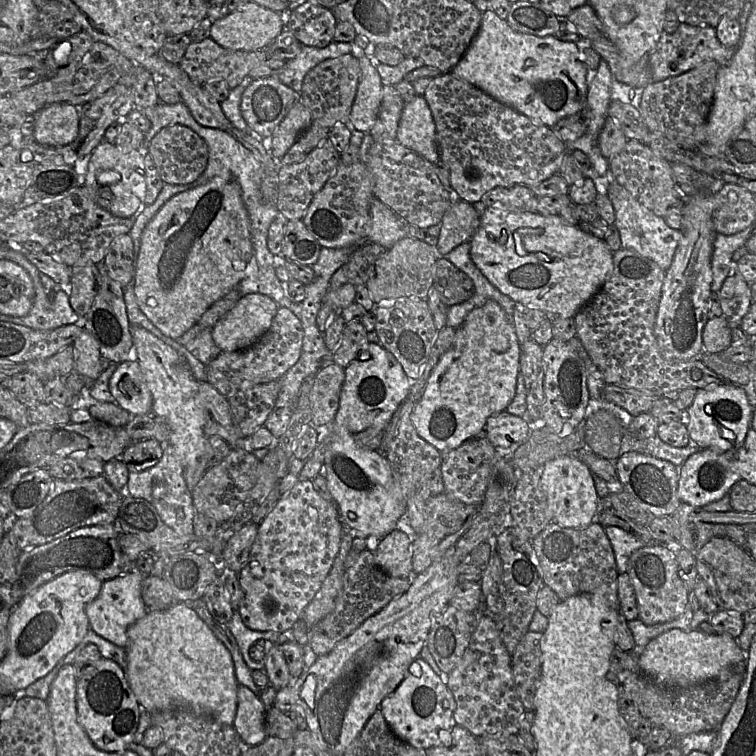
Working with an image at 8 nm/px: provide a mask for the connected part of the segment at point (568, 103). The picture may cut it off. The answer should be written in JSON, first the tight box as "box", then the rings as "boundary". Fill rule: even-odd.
{"box":[451,10,588,128],"boundary":[[[487,10],[482,13],[477,34],[451,73],[527,116],[537,125],[552,128],[560,119],[573,115],[587,106],[588,69],[582,61],[581,48],[576,43],[564,42],[555,36],[538,37],[518,32],[494,11]]]}

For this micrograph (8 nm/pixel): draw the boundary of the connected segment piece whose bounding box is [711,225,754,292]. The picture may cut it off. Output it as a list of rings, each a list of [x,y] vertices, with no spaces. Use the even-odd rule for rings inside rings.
[[[752,225],[736,234],[716,234],[711,255],[712,291],[718,292],[725,279],[736,271],[737,262],[733,261],[733,254],[737,249],[745,246],[747,240],[754,236],[751,229]]]

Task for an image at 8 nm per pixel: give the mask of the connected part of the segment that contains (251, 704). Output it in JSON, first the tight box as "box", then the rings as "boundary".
{"box":[233,684,268,746],"boundary":[[[239,684],[233,726],[246,746],[257,746],[268,736],[265,726],[266,711],[267,707],[258,695]]]}

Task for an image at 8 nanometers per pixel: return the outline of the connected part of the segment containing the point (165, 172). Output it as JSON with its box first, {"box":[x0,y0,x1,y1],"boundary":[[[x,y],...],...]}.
{"box":[148,124,209,185],"boundary":[[[175,124],[159,130],[148,146],[159,174],[167,184],[183,185],[196,181],[208,164],[209,150],[204,139],[187,126]]]}

